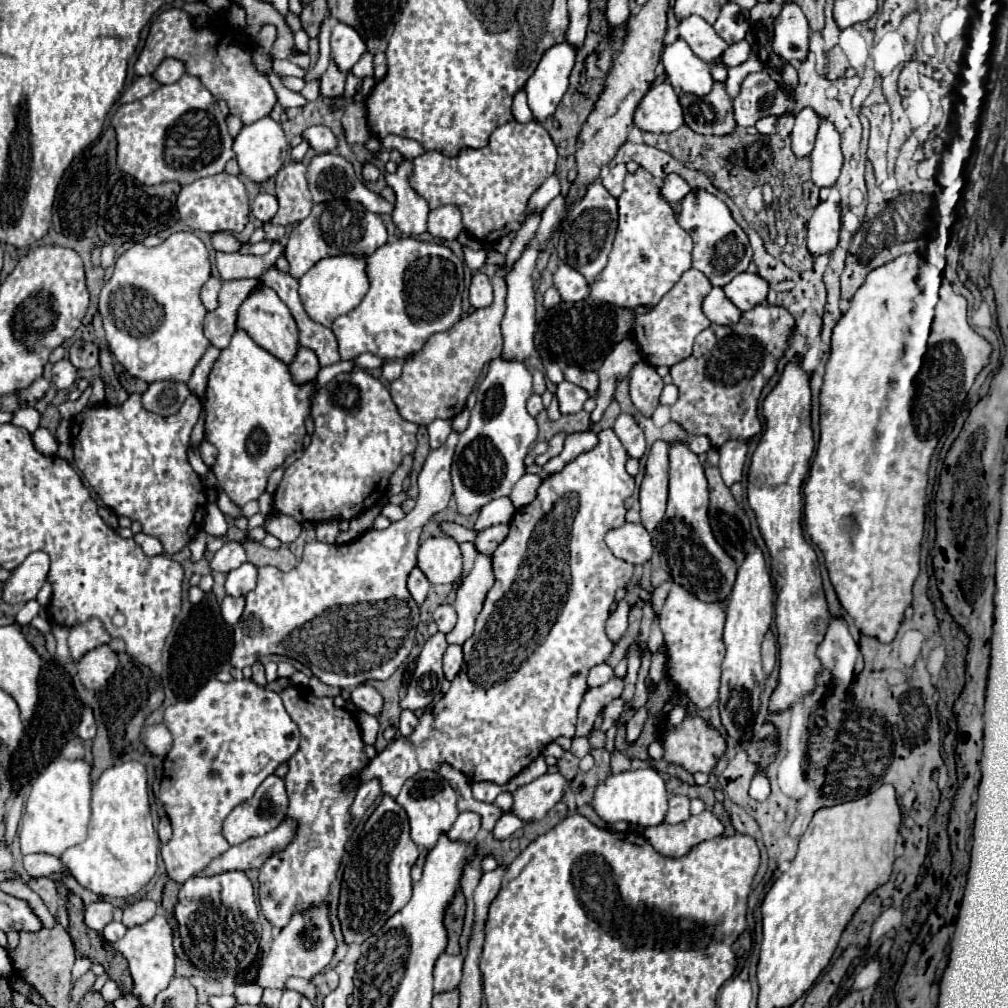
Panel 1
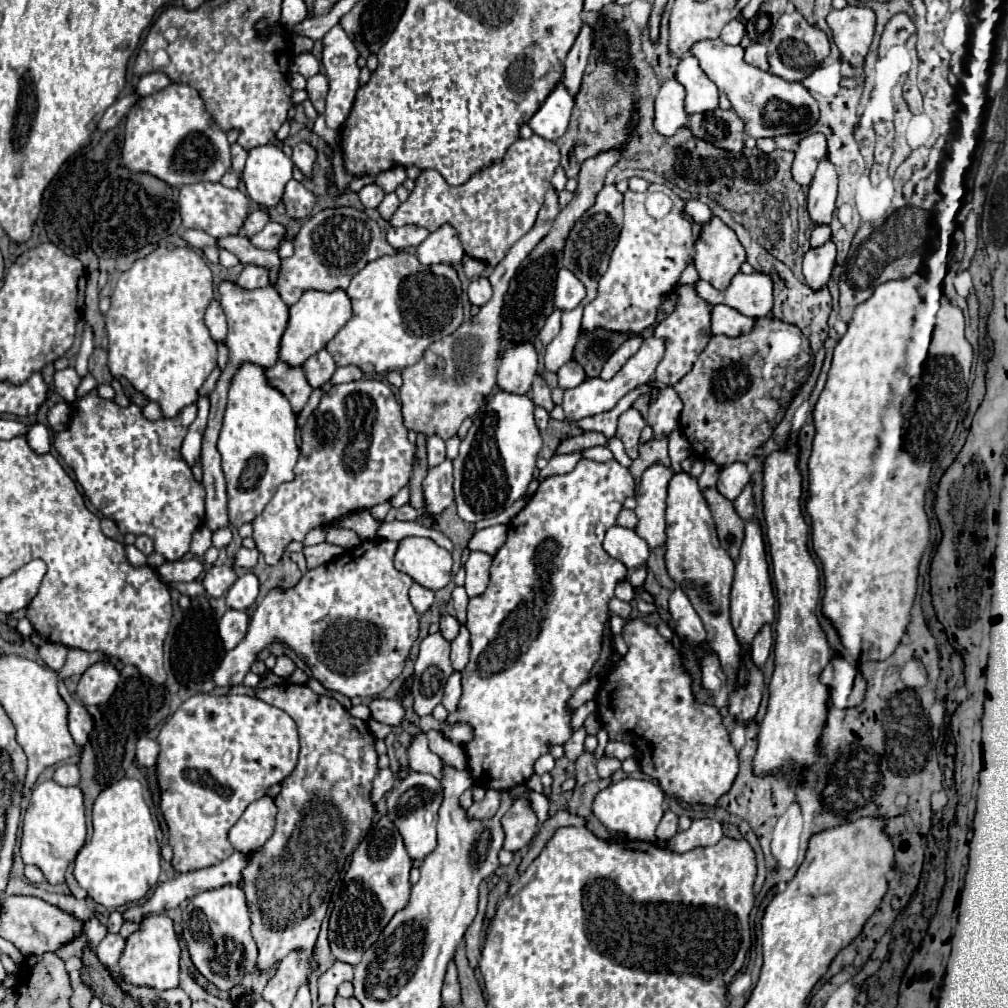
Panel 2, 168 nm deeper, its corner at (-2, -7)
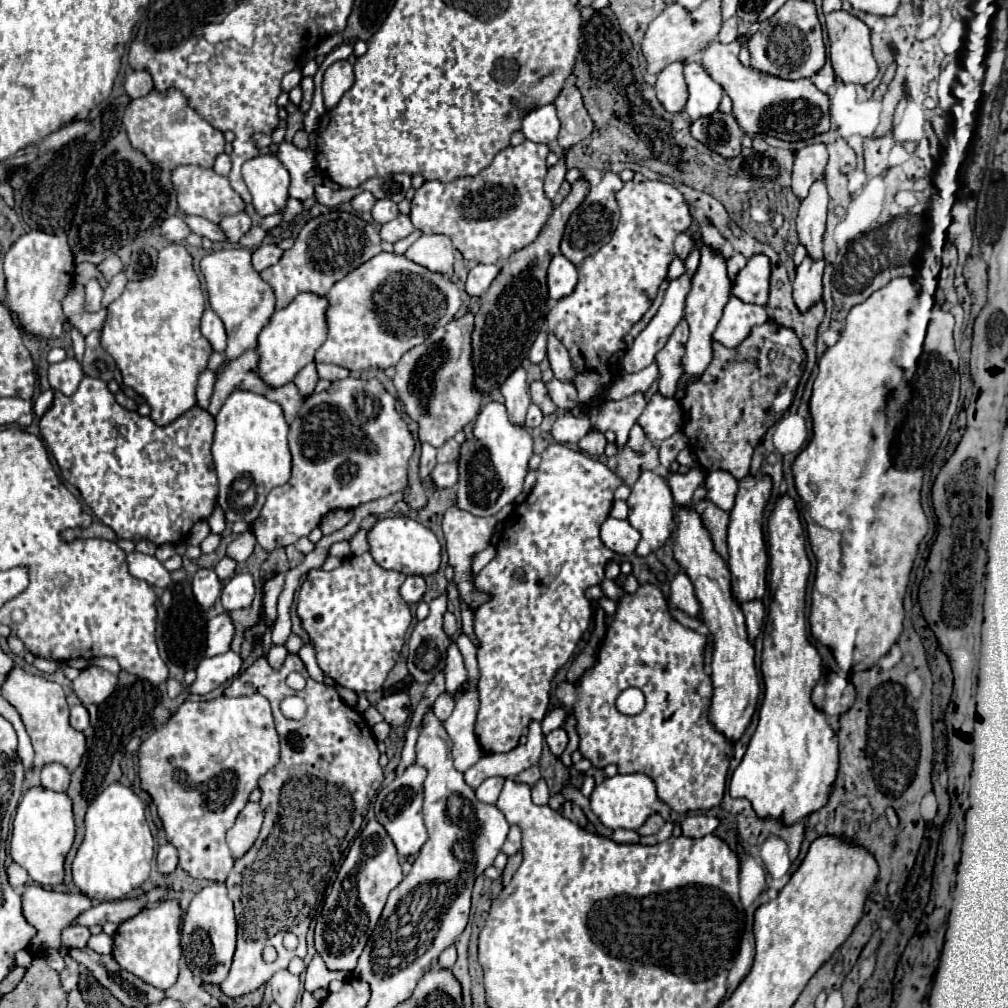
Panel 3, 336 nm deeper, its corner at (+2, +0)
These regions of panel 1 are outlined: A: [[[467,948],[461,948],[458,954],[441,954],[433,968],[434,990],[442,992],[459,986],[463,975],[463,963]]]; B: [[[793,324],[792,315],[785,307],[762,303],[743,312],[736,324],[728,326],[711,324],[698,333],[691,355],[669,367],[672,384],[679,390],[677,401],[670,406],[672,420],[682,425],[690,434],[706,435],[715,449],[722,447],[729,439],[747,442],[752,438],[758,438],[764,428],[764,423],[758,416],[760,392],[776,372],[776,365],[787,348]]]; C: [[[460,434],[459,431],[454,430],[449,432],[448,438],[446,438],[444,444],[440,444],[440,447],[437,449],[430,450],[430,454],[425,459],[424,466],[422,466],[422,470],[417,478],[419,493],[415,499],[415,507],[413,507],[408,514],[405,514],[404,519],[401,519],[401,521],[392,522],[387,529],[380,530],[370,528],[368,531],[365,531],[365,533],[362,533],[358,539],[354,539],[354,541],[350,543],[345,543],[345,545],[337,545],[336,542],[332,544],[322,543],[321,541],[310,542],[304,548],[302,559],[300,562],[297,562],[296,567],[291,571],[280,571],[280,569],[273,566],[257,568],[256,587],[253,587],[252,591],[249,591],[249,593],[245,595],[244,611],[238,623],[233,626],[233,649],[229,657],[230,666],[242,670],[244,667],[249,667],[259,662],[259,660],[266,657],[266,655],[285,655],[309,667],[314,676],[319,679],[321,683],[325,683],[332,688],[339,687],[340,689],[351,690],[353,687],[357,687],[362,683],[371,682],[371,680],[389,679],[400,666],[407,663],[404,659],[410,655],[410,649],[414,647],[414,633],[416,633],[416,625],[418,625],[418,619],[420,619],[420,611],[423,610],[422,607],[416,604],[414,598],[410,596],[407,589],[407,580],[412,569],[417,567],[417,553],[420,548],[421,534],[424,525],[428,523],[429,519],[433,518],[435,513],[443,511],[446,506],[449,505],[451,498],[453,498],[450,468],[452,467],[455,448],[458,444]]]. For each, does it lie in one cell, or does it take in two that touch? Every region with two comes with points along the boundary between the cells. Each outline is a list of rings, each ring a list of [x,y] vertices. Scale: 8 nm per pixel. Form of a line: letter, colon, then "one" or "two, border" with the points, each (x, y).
A: one
B: one
C: one

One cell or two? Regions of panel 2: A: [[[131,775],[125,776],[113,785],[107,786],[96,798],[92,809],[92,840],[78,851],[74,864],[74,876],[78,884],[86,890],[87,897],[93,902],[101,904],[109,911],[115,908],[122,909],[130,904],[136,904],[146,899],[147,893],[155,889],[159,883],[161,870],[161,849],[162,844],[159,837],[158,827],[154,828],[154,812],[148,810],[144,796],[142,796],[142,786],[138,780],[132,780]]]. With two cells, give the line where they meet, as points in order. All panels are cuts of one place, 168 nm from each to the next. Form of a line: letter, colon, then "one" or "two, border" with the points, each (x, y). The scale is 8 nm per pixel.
A: one

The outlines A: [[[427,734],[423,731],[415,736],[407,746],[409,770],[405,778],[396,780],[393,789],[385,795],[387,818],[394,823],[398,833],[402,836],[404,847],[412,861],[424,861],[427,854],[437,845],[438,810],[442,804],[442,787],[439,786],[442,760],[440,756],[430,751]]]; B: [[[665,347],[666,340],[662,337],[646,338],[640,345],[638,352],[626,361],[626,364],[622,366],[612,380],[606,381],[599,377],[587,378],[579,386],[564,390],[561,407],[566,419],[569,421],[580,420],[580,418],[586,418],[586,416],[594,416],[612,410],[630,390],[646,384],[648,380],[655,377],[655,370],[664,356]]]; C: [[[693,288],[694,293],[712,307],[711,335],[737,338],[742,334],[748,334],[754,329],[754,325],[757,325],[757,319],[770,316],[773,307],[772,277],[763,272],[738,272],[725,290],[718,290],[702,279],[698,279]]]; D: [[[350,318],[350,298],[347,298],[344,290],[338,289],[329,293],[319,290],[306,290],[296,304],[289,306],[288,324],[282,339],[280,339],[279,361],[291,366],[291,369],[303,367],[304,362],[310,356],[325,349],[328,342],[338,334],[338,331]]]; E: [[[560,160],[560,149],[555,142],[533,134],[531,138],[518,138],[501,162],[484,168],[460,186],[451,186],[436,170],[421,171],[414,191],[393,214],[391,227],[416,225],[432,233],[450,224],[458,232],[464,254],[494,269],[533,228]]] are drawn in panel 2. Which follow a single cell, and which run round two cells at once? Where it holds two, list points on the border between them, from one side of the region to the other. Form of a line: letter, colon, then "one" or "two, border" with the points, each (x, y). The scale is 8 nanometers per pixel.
A: two, border (408, 771), (415, 770), (431, 773), (438, 779)
B: one
C: two, border (712, 307), (718, 303), (729, 305), (741, 313), (756, 319)
D: one
E: one

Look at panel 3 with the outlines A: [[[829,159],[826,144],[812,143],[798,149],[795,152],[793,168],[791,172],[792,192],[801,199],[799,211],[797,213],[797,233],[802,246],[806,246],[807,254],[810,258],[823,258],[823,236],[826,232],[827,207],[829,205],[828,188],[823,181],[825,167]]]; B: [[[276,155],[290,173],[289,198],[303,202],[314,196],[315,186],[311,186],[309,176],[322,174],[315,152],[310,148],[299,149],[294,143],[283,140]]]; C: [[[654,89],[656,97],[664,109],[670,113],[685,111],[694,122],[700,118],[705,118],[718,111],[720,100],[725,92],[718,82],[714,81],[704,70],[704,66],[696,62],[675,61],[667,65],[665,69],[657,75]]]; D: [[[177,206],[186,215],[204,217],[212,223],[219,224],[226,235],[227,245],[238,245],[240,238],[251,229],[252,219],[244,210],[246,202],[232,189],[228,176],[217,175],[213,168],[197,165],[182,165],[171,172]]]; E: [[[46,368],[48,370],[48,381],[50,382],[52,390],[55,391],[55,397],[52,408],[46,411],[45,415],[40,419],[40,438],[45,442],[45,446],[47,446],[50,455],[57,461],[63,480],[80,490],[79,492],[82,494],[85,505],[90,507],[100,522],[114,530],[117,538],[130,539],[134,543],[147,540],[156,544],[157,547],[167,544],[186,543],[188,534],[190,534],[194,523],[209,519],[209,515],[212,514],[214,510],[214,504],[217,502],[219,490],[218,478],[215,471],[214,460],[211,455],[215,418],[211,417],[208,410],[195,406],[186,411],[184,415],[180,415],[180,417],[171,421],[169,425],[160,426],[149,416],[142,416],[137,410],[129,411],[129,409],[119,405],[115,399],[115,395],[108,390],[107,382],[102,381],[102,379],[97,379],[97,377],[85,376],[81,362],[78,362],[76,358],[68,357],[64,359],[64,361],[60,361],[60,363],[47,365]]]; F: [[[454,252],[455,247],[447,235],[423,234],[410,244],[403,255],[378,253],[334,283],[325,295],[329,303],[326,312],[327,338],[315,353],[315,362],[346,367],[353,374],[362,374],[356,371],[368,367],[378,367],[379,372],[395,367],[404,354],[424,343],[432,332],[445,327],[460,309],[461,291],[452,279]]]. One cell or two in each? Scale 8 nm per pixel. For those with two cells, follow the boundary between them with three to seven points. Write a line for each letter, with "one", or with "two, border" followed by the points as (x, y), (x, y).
A: two, border (822, 178), (818, 178), (809, 187), (807, 194), (802, 200)
B: one
C: two, border (683, 62), (682, 74), (687, 90), (687, 99), (683, 110)
D: two, border (244, 211), (241, 210), (234, 214), (228, 214), (219, 224)
E: two, border (84, 375), (72, 394), (66, 395), (59, 390), (55, 391)
F: two, border (404, 254), (407, 258), (431, 270), (451, 277)

